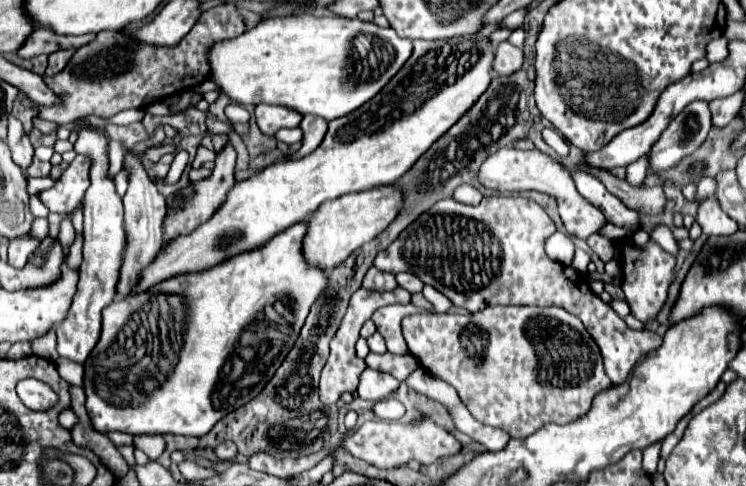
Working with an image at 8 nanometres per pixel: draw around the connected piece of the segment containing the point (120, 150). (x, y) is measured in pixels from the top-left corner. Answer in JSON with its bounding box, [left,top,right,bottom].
[109,142,127,178]

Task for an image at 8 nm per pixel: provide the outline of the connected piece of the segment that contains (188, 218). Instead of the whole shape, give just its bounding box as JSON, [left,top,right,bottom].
[163,144,235,246]

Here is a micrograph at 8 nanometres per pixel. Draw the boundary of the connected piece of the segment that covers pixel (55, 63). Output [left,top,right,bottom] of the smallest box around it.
[45,50,75,76]

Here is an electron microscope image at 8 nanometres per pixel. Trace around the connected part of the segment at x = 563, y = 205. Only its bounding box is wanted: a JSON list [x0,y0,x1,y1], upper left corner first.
[479,148,605,240]

